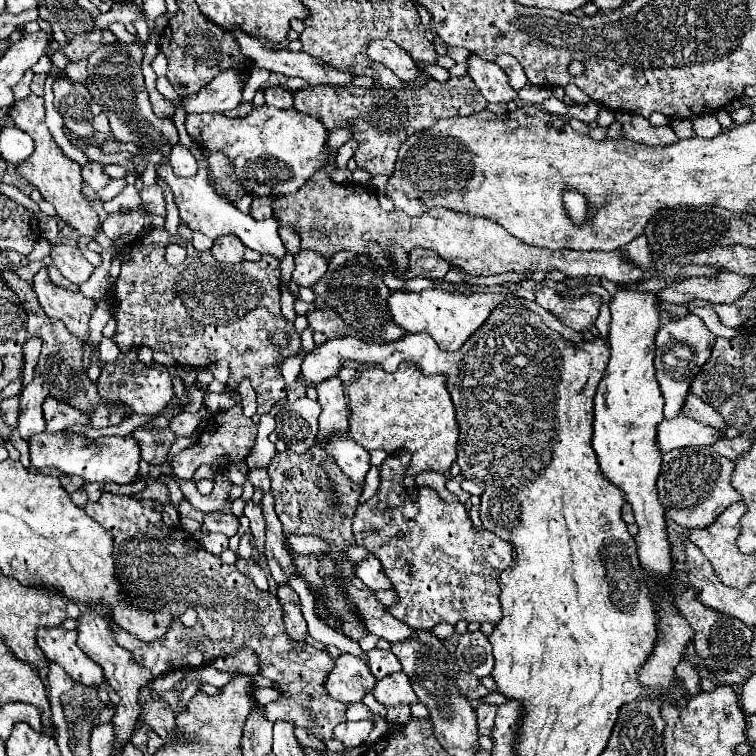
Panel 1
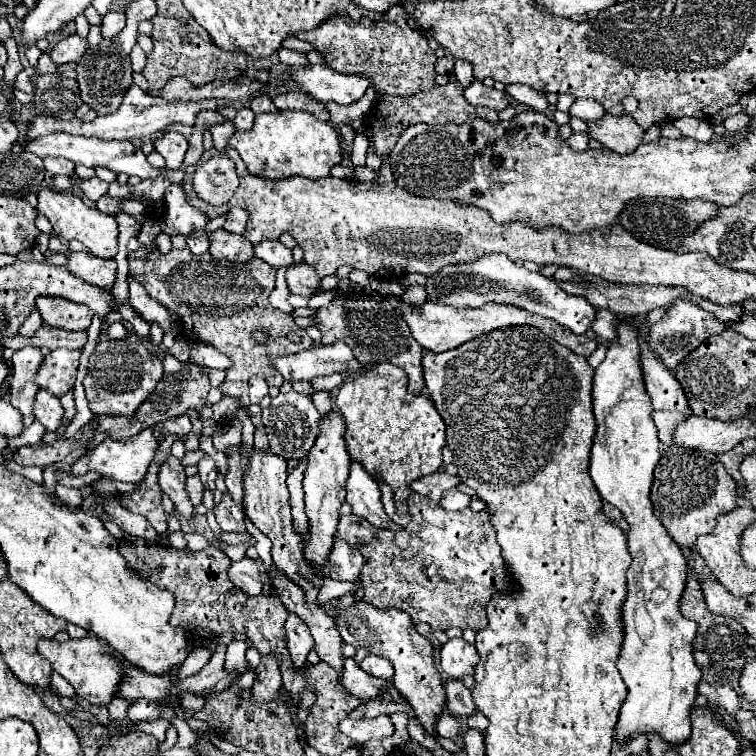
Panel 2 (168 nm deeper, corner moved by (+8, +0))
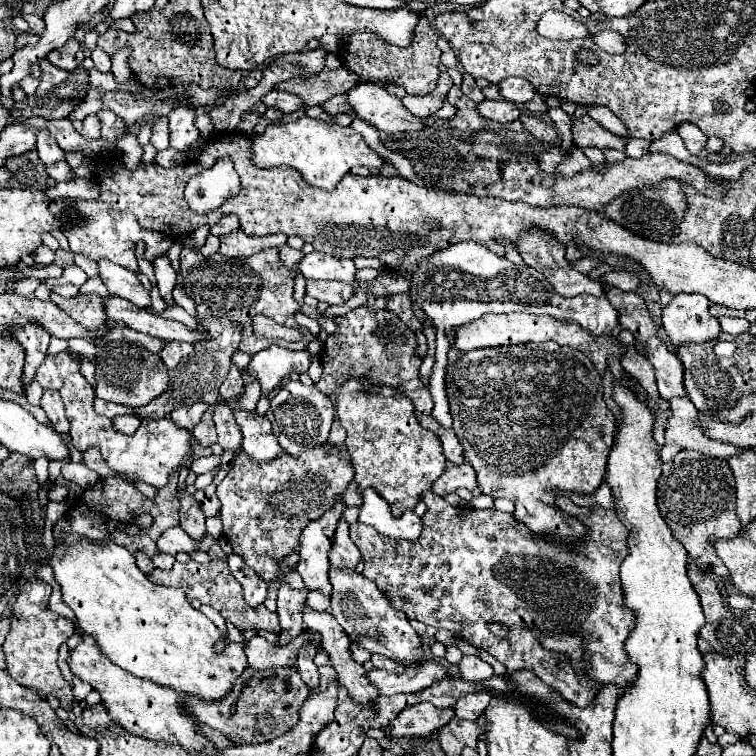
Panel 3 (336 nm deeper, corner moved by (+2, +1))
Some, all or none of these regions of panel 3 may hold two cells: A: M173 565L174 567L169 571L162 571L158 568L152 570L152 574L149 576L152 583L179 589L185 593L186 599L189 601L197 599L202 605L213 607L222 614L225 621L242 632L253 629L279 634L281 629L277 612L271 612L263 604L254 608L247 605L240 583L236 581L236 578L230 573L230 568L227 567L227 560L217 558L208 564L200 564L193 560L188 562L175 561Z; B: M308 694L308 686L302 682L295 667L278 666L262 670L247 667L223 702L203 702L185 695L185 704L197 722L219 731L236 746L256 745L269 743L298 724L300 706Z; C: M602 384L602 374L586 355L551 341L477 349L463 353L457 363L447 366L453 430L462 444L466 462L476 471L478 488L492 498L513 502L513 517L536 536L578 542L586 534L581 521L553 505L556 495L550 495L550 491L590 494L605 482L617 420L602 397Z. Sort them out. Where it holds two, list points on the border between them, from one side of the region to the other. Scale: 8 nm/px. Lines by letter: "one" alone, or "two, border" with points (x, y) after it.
A: one
B: one
C: one

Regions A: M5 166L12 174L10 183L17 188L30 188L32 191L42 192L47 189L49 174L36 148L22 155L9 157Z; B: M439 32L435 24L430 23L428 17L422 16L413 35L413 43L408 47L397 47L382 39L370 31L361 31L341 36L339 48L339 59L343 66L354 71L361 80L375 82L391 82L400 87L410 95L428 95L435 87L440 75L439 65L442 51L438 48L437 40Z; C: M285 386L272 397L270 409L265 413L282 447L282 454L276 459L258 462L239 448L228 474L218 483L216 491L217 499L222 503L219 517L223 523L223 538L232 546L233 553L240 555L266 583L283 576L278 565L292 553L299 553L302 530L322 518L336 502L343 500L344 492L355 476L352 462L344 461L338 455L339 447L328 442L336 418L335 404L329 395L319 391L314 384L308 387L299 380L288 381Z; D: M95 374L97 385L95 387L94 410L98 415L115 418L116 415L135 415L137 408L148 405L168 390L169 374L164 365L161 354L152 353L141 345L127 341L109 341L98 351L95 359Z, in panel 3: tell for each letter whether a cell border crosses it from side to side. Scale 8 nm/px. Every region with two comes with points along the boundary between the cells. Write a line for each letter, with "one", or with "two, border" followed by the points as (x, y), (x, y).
A: one
B: one
C: two, border (327, 442), (306, 447), (297, 454), (283, 452)
D: two, border (95, 398), (98, 397), (106, 401), (136, 408)

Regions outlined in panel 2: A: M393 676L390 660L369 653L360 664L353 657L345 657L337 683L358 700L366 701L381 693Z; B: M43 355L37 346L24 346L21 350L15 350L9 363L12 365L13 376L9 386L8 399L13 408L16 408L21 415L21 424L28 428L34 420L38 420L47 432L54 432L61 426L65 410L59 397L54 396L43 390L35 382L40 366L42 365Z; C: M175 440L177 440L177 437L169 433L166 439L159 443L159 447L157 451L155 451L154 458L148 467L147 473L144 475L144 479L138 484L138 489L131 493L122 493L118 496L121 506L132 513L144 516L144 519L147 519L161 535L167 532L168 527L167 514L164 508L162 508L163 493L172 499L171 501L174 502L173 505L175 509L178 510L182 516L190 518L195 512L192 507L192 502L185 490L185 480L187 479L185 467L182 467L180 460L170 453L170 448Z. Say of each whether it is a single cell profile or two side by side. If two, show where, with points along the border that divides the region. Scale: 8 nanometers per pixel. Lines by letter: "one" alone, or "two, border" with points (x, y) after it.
A: two, border (358, 665), (366, 672), (383, 678), (387, 682)
B: two, border (41, 389), (35, 394), (32, 404), (32, 413), (35, 418)
C: two, border (169, 452), (159, 466), (156, 475), (157, 482), (163, 492)

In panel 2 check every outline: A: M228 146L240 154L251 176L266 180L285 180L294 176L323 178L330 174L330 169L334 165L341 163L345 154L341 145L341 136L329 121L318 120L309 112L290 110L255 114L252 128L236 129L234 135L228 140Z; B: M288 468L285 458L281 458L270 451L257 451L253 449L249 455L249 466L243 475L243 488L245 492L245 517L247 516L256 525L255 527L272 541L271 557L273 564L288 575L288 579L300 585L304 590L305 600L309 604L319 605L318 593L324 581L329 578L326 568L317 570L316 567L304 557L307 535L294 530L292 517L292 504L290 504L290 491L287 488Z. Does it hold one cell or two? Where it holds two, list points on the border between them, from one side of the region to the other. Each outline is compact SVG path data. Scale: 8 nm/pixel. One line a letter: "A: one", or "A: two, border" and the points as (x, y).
A: one
B: one

